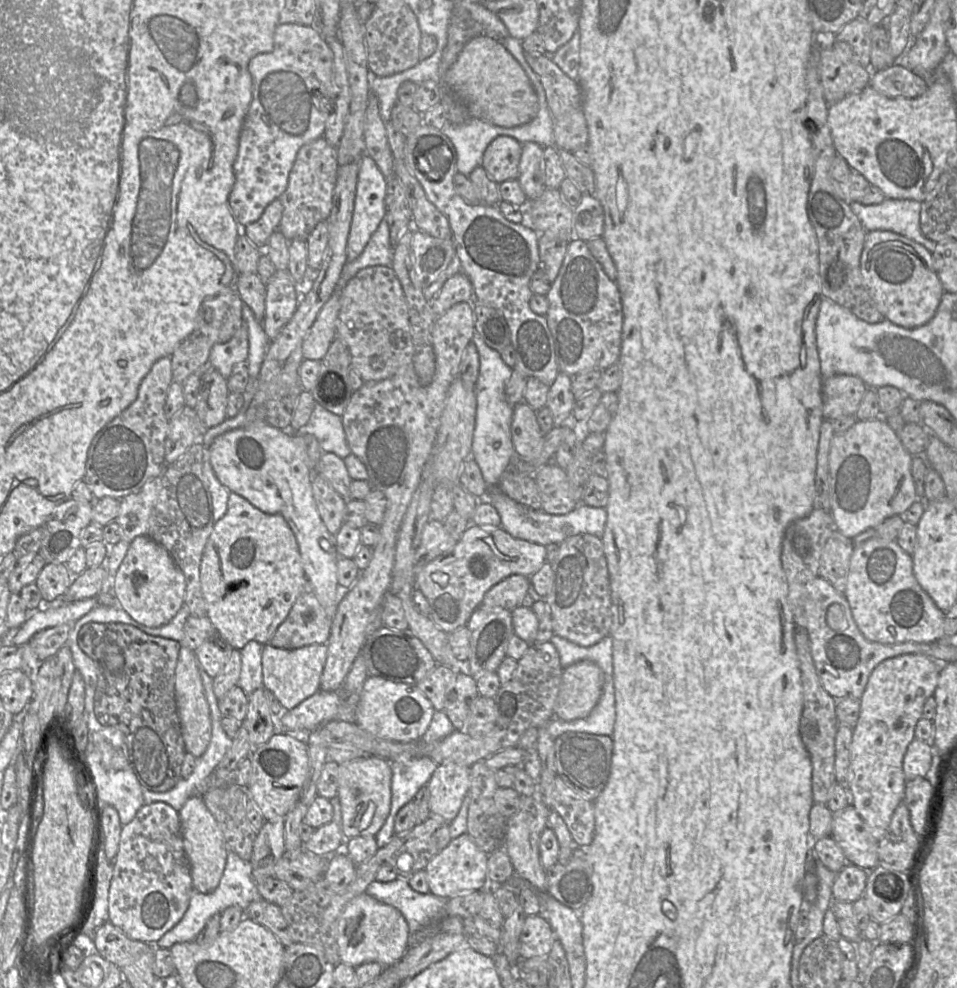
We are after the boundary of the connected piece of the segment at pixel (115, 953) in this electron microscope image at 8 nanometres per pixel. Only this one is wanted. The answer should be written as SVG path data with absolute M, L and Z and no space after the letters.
M109 921L97 929L93 943L103 958L119 968L131 964L146 952L154 952L155 960L155 946L129 938Z

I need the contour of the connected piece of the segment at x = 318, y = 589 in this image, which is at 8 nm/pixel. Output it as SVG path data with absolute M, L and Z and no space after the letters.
M251 423L237 429L227 431L217 436L210 445L207 460L220 481L231 492L247 499L253 506L266 514L281 514L292 529L301 553L307 579L313 586L313 591L328 617L333 621L340 602L345 596L345 589L338 583L339 554L335 535L331 534L323 522L311 487L311 470L307 445L302 435L292 435L293 431L280 430L266 423Z

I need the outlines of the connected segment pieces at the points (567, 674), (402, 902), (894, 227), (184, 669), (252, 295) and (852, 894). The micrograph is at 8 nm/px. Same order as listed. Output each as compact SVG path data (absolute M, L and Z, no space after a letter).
M582 660L564 669L554 705L554 718L566 721L587 717L598 703L604 672L593 661Z
M395 879L391 882L379 882L374 880L368 885L365 893L382 903L391 905L398 909L407 921L411 934L430 923L439 923L440 933L464 933L463 919L457 916L447 915L446 898L440 898L431 893L421 894L416 892L410 887L406 880Z
M885 199L880 204L863 205L855 201L850 207L867 232L894 232L921 244L931 253L935 250L937 243L921 232L920 202L910 199Z
M181 647L175 670L175 699L181 722L186 752L196 758L207 749L211 740L212 724L208 702L200 675L200 664L193 650Z
M240 273L236 279L236 289L244 304L253 312L257 321L263 322L265 315L266 284L257 273Z
M846 864L832 886L833 901L854 903L864 893L868 871L853 864Z

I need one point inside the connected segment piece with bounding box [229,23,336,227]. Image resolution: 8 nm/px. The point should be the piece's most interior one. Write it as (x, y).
(293, 97)

